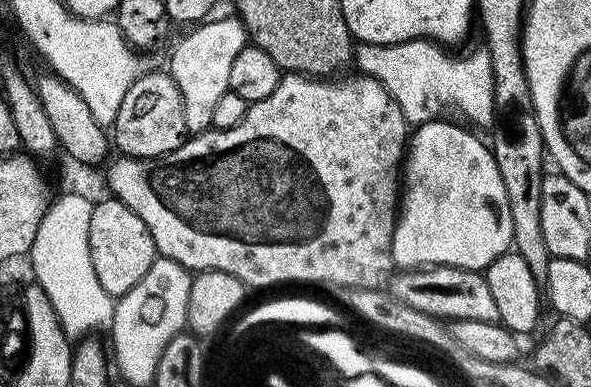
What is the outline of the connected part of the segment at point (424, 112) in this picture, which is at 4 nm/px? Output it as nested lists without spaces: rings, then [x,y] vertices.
[[[424,38],[404,40],[398,44],[358,43],[355,48],[355,64],[364,75],[378,80],[399,102],[406,125],[426,124],[434,119],[433,100],[453,100],[453,104],[469,120],[477,124],[494,123],[495,101],[493,99],[493,71],[491,58],[484,46],[470,52],[452,56],[440,43]]]

